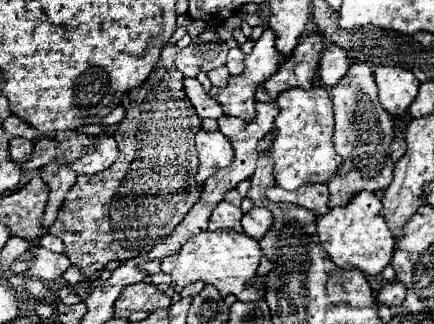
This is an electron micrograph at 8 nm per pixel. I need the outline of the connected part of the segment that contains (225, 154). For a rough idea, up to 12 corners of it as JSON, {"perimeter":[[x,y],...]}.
{"perimeter":[[221,131],[195,137],[203,185],[233,163],[233,147]]}

